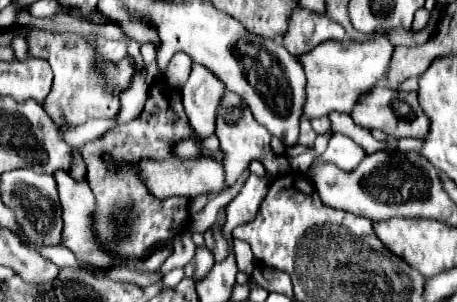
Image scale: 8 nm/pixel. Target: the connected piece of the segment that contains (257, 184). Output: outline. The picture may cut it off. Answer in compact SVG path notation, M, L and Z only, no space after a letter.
M250 174L250 178L246 180L242 192L238 194L238 198L234 198L226 206L228 218L226 218L226 224L224 224L224 238L228 240L230 246L232 246L232 230L234 230L234 226L236 224L240 226L246 220L252 220L256 216L256 210L258 210L260 202L264 200L264 194L268 192L270 182L272 182L270 174L266 174L266 176Z

